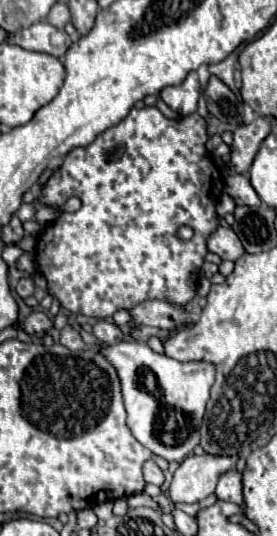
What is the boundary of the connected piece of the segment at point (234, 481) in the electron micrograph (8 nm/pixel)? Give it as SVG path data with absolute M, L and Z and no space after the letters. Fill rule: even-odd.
M236 469L226 471L216 487L216 497L222 501L232 501L236 505L244 505L242 501L242 475Z

